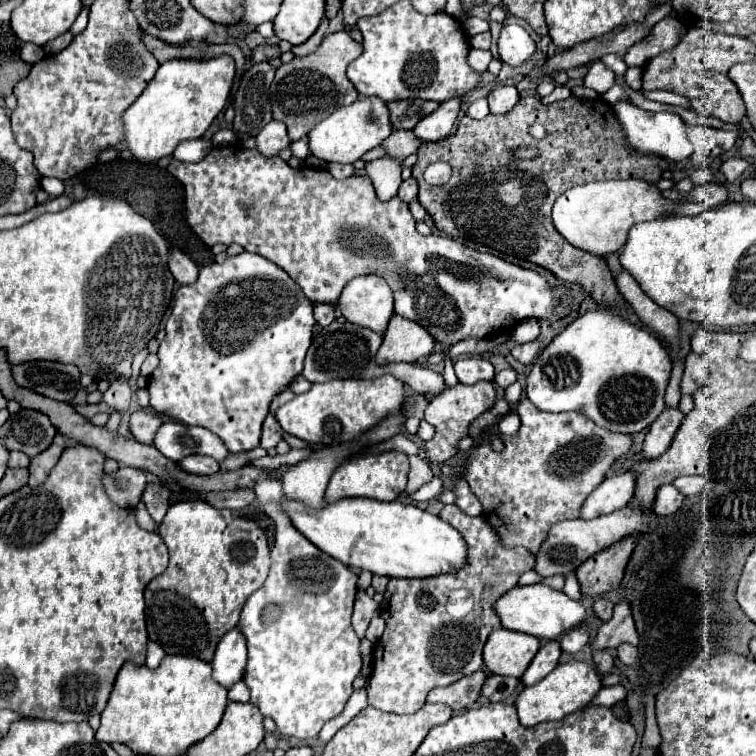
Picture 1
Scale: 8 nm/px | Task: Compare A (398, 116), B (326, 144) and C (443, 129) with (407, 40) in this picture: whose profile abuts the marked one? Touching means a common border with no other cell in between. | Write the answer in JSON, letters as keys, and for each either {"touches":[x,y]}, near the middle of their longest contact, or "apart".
{"A":{"touches":[413,98]},"B":{"touches":[374,95]},"C":{"touches":[450,97]}}

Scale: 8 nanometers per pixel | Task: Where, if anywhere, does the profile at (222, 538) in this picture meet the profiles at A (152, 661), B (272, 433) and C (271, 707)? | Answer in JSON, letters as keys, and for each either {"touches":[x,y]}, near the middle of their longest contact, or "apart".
{"A":{"touches":[159,645]},"B":"apart","C":{"touches":[252,593]}}

